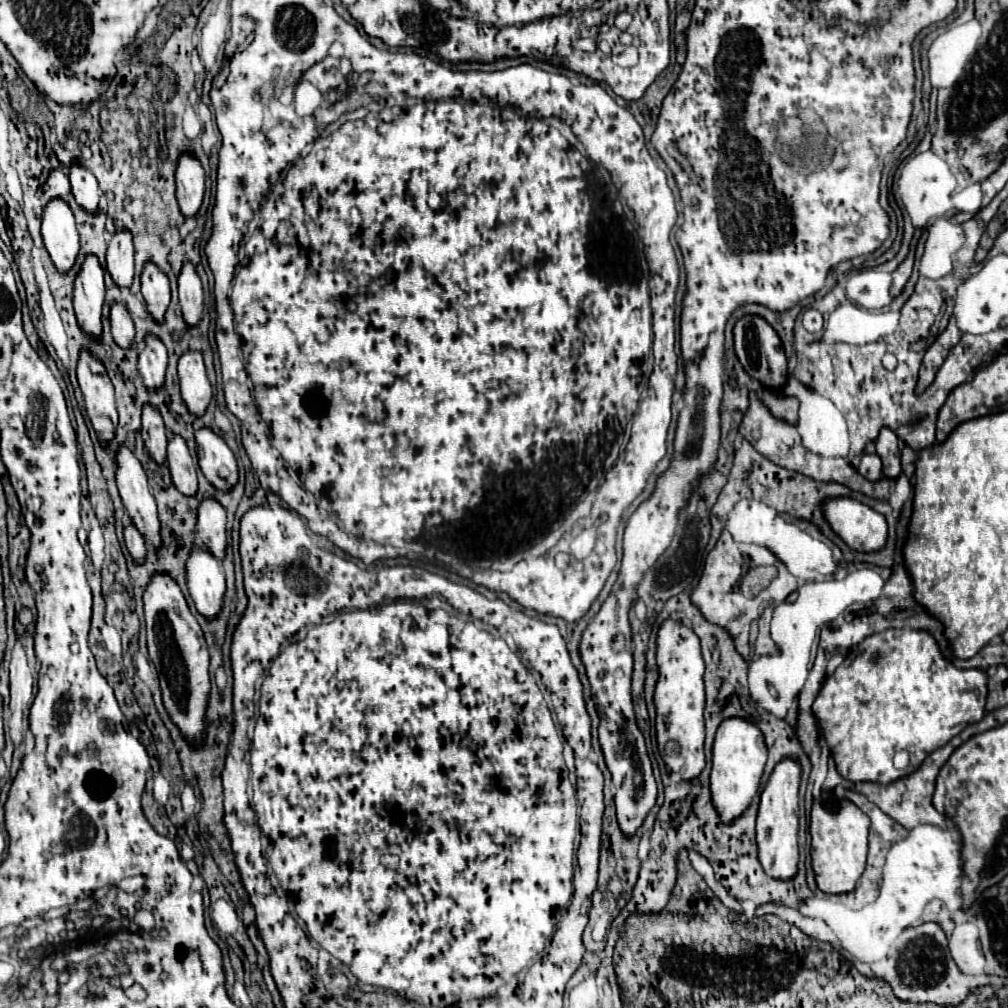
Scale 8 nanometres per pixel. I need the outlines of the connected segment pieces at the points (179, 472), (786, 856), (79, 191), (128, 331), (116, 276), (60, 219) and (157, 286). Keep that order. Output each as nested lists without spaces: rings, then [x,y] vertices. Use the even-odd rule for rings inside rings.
[[[168,432],[168,468],[174,480],[174,486],[186,494],[192,496],[198,490],[198,482],[196,482],[196,470],[194,470],[194,462],[192,456],[188,452],[186,440],[182,440],[182,436],[178,436],[176,432]]]
[[[780,760],[760,796],[758,822],[756,822],[756,842],[758,858],[766,874],[786,880],[796,874],[798,866],[798,790],[800,790],[802,768],[798,760]]]
[[[72,160],[70,164],[70,184],[72,184],[72,194],[78,200],[82,208],[88,212],[96,212],[100,206],[100,188],[94,178],[94,174],[78,164],[78,160]]]
[[[114,302],[110,306],[110,324],[112,324],[112,336],[118,346],[128,348],[134,340],[134,322],[130,314],[126,312],[126,306],[120,302]]]
[[[122,228],[112,234],[106,252],[106,266],[112,280],[118,286],[130,286],[134,276],[134,246],[132,234],[128,228]]]
[[[50,200],[42,214],[42,238],[58,272],[68,272],[80,250],[74,214],[66,200]]]
[[[146,262],[144,270],[140,274],[140,284],[142,284],[142,296],[148,304],[148,310],[156,322],[162,322],[164,312],[170,304],[170,284],[168,276],[154,264]]]

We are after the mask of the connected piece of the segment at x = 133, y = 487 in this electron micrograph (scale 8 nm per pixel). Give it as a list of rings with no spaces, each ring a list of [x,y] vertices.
[[[120,446],[116,452],[116,484],[122,496],[122,502],[132,518],[134,526],[148,536],[148,546],[160,546],[160,522],[156,514],[156,502],[150,494],[146,472],[140,460],[134,456],[130,446]]]

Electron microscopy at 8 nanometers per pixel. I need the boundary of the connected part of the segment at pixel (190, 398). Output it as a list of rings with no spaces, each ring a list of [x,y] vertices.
[[[188,350],[178,360],[178,376],[182,388],[182,400],[192,414],[200,416],[206,412],[206,406],[212,398],[212,388],[206,376],[202,352]]]

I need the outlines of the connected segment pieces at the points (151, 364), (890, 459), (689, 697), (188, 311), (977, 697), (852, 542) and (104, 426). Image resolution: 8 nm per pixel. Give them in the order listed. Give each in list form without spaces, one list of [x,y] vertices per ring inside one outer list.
[[[144,336],[144,346],[138,358],[138,372],[148,390],[156,390],[164,382],[164,372],[168,364],[166,346],[158,336]]]
[[[882,428],[880,436],[876,438],[876,454],[882,460],[882,472],[888,478],[900,476],[900,450],[898,450],[898,436],[890,428]]]
[[[666,620],[658,632],[658,670],[660,678],[656,684],[656,722],[664,722],[664,732],[658,736],[660,754],[666,766],[680,774],[684,782],[698,778],[706,766],[704,762],[704,708],[706,708],[706,692],[704,692],[704,660],[698,636],[684,626],[682,622]]]
[[[186,260],[182,264],[180,276],[178,276],[178,296],[180,296],[180,308],[184,314],[186,324],[194,326],[202,316],[202,282],[196,272],[196,268]]]
[[[890,628],[860,642],[852,662],[850,654],[844,658],[826,678],[812,708],[844,778],[890,784],[904,776],[902,770],[892,768],[896,750],[910,752],[906,774],[912,774],[930,752],[984,718],[986,696],[986,674],[976,668],[960,670],[942,658],[940,646],[930,632]]]
[[[830,498],[824,504],[824,516],[832,530],[858,552],[878,552],[886,546],[886,518],[866,504],[852,498]]]
[[[82,350],[78,360],[78,384],[84,394],[88,418],[100,440],[110,440],[118,424],[114,388],[106,376],[104,364],[90,352]]]

